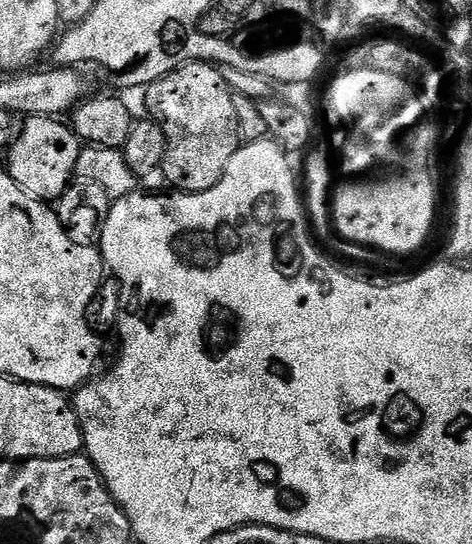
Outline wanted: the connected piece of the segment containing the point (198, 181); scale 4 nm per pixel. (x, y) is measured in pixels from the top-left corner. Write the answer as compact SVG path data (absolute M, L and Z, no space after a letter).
M189 61L187 65L182 65L179 69L174 69L168 75L164 75L159 81L154 81L151 85L145 86L144 93L146 93L146 109L150 112L147 114L161 125L166 136L166 154L162 160L161 176L166 176L166 181L170 184L170 187L173 187L179 193L199 193L216 187L216 183L220 183L220 179L226 174L228 163L232 163L232 155L236 155L236 151L240 148L238 120L236 119L236 107L234 106L235 94L230 86L224 83L221 68L213 63L204 61Z

